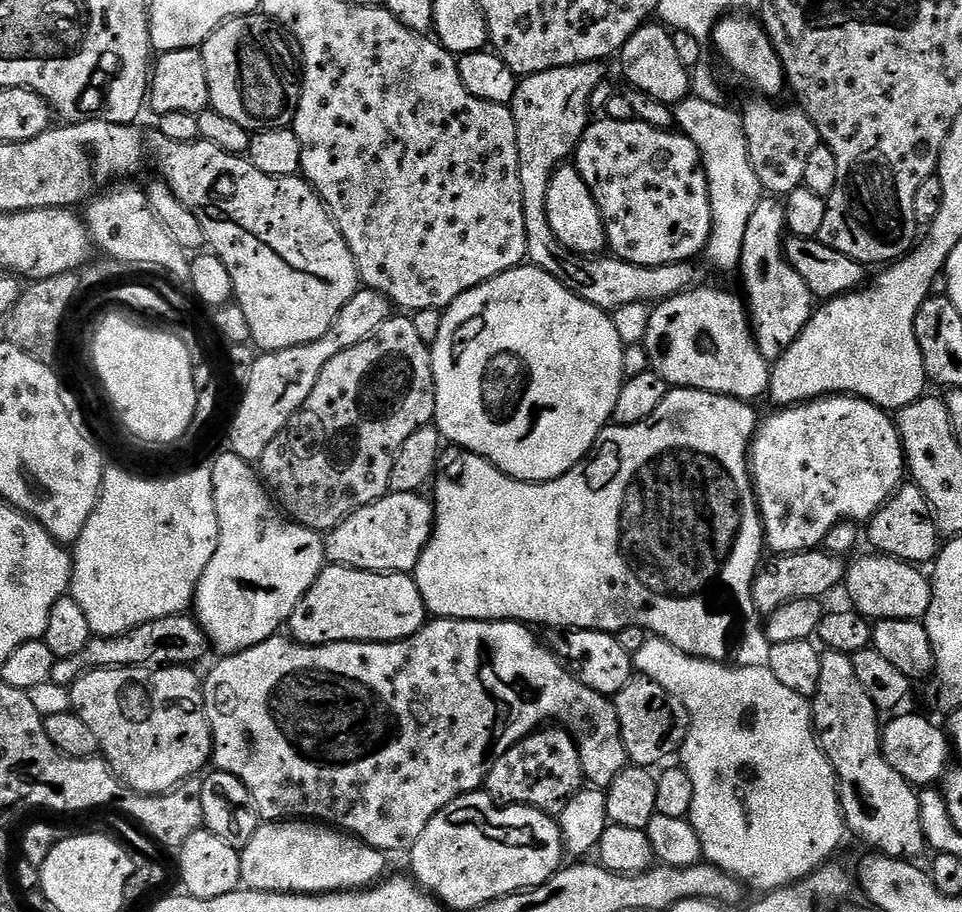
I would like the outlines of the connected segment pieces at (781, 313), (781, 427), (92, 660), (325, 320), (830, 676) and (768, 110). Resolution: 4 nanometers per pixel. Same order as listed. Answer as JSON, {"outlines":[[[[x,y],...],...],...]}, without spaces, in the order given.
{"outlines":[[[[764,198],[750,214],[750,223],[746,225],[746,239],[742,242],[742,258],[738,276],[744,279],[743,299],[746,301],[748,318],[752,321],[752,333],[756,345],[765,360],[779,360],[794,341],[804,333],[812,319],[814,297],[806,282],[790,266],[784,257],[786,239],[786,214],[779,199]]],[[[822,396],[819,400],[809,400],[807,404],[798,404],[795,406],[784,406],[779,410],[776,410],[776,413],[773,416],[768,416],[759,421],[758,427],[756,429],[755,436],[752,437],[752,446],[750,449],[750,471],[752,474],[752,489],[756,491],[756,502],[760,506],[760,517],[762,518],[762,522],[764,523],[764,538],[769,549],[772,548],[773,553],[776,554],[787,554],[790,552],[806,552],[809,550],[816,550],[821,547],[824,543],[824,539],[826,538],[826,534],[830,534],[830,530],[834,530],[834,526],[838,523],[839,520],[855,520],[857,522],[867,522],[871,520],[872,516],[881,506],[887,501],[892,499],[893,496],[896,495],[896,489],[900,487],[901,484],[905,483],[906,480],[906,461],[904,458],[904,447],[902,446],[902,442],[900,441],[900,432],[896,429],[895,419],[885,409],[879,408],[878,406],[874,406],[868,400],[862,400],[859,396]]],[[[191,615],[167,616],[146,622],[121,636],[93,636],[78,654],[57,660],[52,678],[58,686],[72,687],[82,674],[99,668],[138,668],[141,666],[196,666],[210,652],[208,635]]],[[[159,130],[153,131],[152,160],[164,183],[174,190],[176,200],[202,222],[207,247],[230,270],[232,295],[246,313],[252,344],[266,353],[290,350],[290,346],[302,346],[322,338],[334,318],[338,318],[342,306],[354,298],[361,282],[346,238],[342,238],[327,206],[308,181],[299,175],[267,176],[244,156],[231,156],[201,139],[192,144],[170,142]]],[[[831,650],[825,651],[820,657],[822,662],[822,674],[818,674],[818,690],[815,696],[811,697],[810,703],[812,705],[812,715],[814,717],[815,727],[818,729],[818,739],[820,747],[828,756],[829,762],[832,763],[832,769],[836,771],[836,782],[840,790],[840,809],[844,811],[844,823],[847,831],[852,832],[856,836],[861,836],[866,843],[869,844],[869,849],[875,850],[877,853],[899,858],[916,858],[912,856],[920,856],[926,850],[926,841],[924,839],[922,828],[922,817],[919,813],[919,796],[920,792],[914,787],[912,783],[906,778],[902,778],[902,774],[898,774],[898,770],[894,770],[894,766],[890,766],[890,762],[884,757],[882,750],[882,742],[880,737],[882,735],[882,716],[881,709],[876,707],[875,702],[870,698],[870,694],[866,694],[866,690],[862,690],[862,682],[858,682],[858,674],[854,674],[854,662],[851,655],[846,652],[833,652]]],[[[752,98],[742,108],[746,146],[750,150],[750,166],[758,174],[758,182],[765,193],[776,198],[787,197],[789,192],[801,187],[806,174],[806,161],[821,144],[820,135],[810,118],[800,107],[779,108],[768,98]]]]}

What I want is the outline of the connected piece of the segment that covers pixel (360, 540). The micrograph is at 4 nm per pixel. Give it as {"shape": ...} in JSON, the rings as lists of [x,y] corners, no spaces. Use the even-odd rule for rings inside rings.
{"shape":[[[394,492],[354,510],[341,524],[324,536],[328,564],[367,572],[415,573],[422,550],[436,526],[436,510],[431,499],[420,492]]]}

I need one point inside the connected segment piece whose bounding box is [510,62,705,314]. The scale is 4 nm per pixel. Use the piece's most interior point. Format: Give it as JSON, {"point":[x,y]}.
{"point":[551,111]}

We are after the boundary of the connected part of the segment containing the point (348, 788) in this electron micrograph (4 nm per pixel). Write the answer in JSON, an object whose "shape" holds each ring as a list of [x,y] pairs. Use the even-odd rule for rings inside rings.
{"shape":[[[429,619],[418,634],[393,644],[319,644],[311,648],[308,644],[293,642],[287,635],[277,634],[258,646],[250,646],[246,650],[236,652],[233,656],[217,659],[217,664],[202,680],[204,689],[204,713],[208,716],[208,724],[212,728],[211,763],[219,771],[234,774],[250,790],[252,800],[256,803],[256,812],[261,821],[279,822],[303,818],[313,822],[323,822],[335,826],[361,840],[371,848],[391,854],[391,852],[407,853],[414,842],[418,842],[418,834],[426,830],[430,818],[444,811],[444,807],[454,802],[467,792],[475,792],[485,787],[488,772],[492,769],[494,757],[510,750],[519,740],[525,740],[541,726],[555,722],[563,726],[576,737],[580,746],[580,761],[585,781],[593,788],[607,790],[618,778],[623,768],[629,767],[626,746],[622,742],[622,734],[618,726],[616,705],[611,699],[586,686],[564,667],[559,656],[547,643],[540,644],[529,625],[514,620],[445,620]]]}

